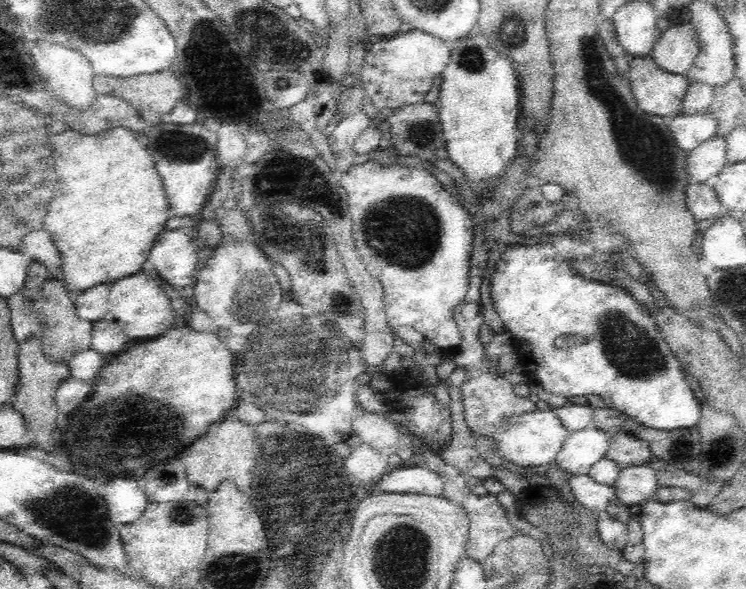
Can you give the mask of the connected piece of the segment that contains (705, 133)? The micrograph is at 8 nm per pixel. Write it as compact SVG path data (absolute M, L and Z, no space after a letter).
M680 114L669 122L670 132L680 150L689 153L716 134L717 120L704 114Z

